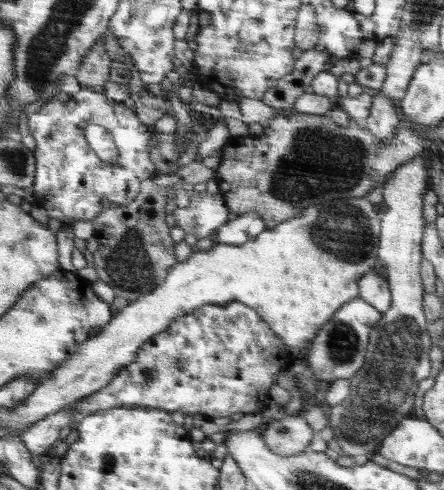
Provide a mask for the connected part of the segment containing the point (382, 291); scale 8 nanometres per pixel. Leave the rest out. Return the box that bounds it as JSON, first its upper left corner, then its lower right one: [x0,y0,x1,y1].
[358,269,391,311]

